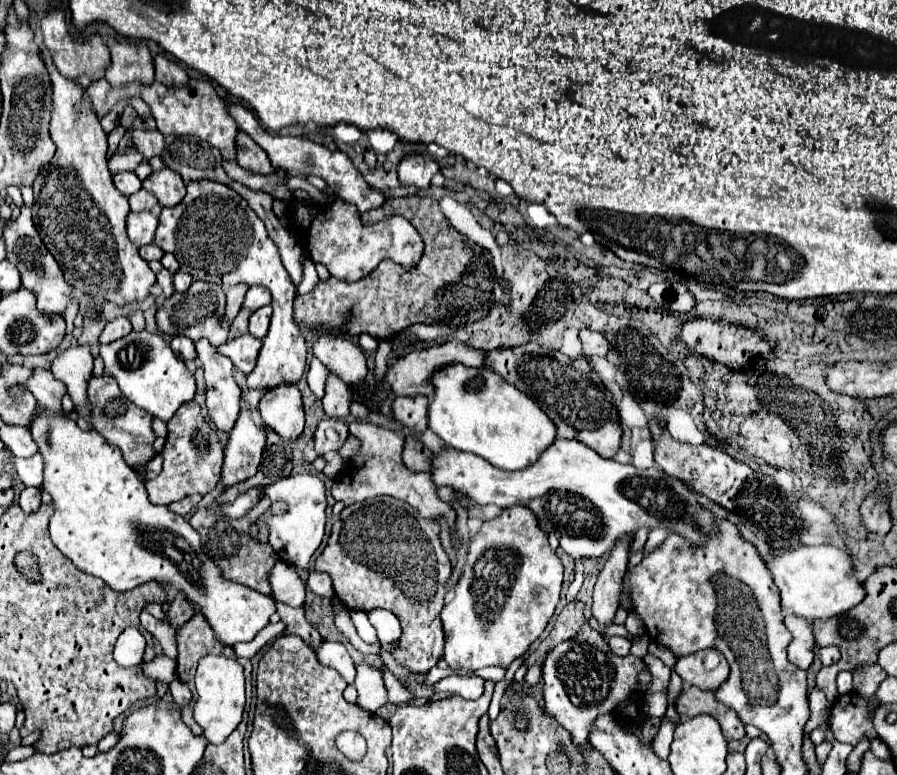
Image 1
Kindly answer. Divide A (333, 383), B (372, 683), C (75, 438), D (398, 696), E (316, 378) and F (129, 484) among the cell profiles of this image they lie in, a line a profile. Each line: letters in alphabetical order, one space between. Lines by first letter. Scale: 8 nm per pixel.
A
B
C F
D
E

